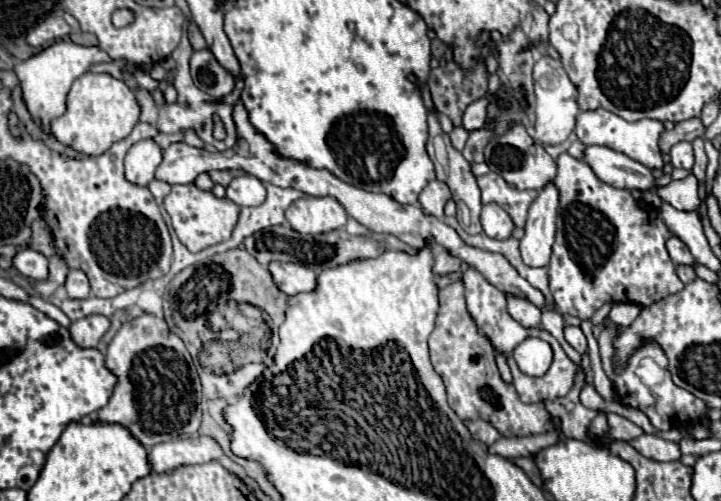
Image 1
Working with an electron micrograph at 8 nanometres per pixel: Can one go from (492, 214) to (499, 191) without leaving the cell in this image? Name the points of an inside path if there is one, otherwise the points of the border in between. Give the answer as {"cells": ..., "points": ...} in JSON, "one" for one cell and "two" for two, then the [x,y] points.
{"cells":"two","points":[[483,204],[496,203],[497,205],[499,205],[499,207],[502,207],[511,216],[511,219],[513,220],[513,223],[515,224],[516,228]]}

